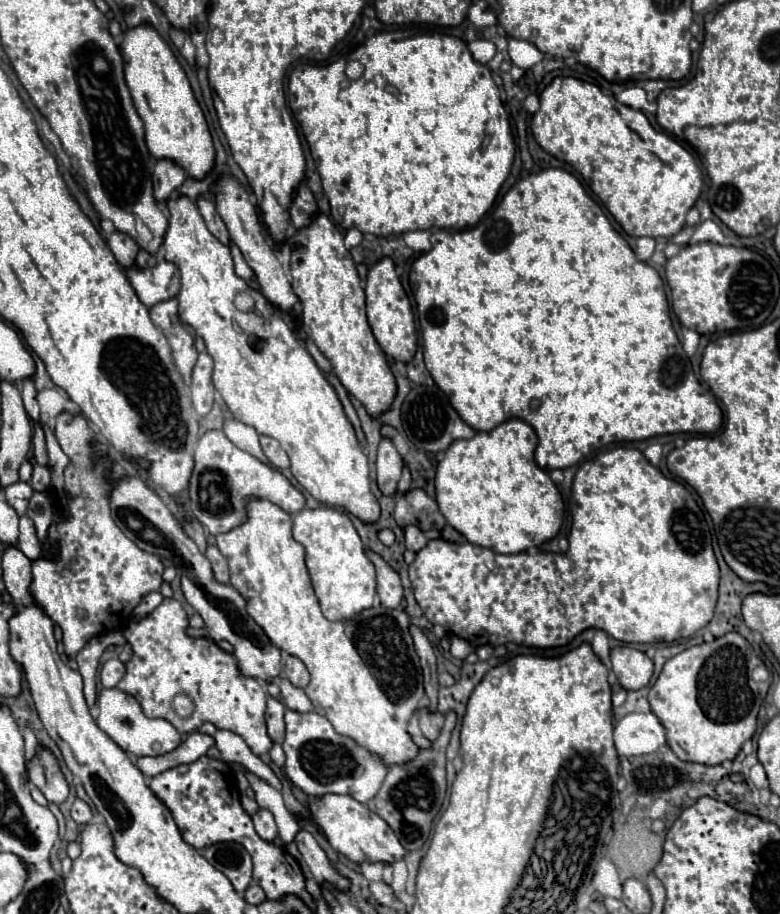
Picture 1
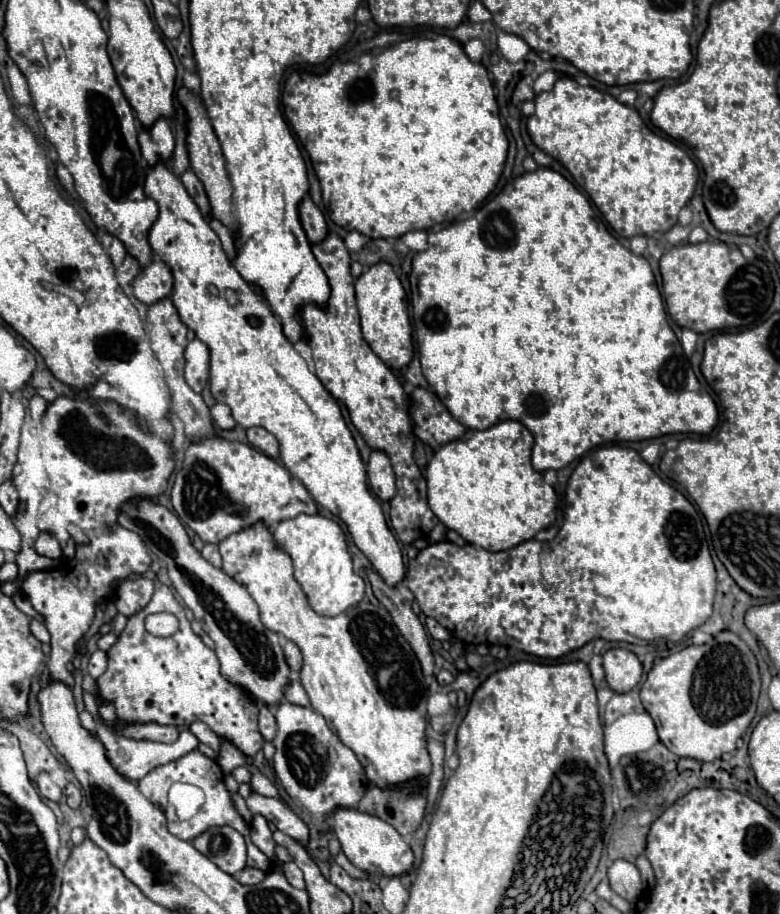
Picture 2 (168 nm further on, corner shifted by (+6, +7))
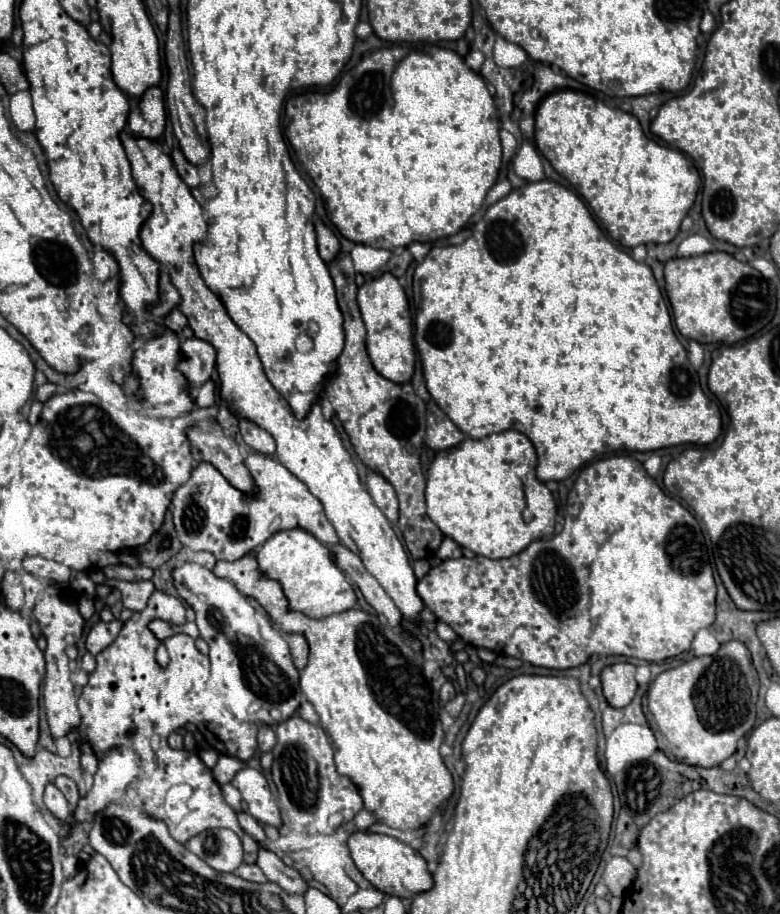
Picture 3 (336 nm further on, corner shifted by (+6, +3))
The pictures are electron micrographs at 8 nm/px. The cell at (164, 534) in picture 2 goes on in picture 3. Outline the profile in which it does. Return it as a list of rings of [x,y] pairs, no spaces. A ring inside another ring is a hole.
[[[186,562],[178,566],[174,570],[174,586],[194,608],[200,636],[210,646],[208,686],[220,694],[232,716],[240,722],[248,722],[248,706],[256,700],[278,708],[282,720],[294,716],[304,702],[304,694],[298,684],[298,670],[292,662],[284,634],[272,626],[264,610],[256,610],[232,582],[214,576],[214,572],[198,564]]]

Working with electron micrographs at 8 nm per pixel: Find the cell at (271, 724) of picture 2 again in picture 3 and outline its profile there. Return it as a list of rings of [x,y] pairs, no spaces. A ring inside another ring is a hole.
[[[260,726],[260,732],[258,732],[258,750],[264,754],[264,752],[270,752],[276,744],[276,734],[270,726]]]

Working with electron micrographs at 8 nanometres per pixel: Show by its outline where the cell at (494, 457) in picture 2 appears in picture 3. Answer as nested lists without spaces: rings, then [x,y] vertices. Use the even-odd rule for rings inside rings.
[[[518,430],[490,434],[482,440],[466,438],[460,446],[440,452],[430,470],[426,486],[426,506],[430,520],[462,548],[486,558],[510,558],[530,542],[550,536],[556,526],[556,504],[550,490],[536,478],[536,450]]]

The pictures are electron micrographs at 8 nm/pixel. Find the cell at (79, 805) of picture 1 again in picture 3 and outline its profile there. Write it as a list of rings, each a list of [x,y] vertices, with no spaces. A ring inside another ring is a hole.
[[[58,776],[58,780],[54,780],[54,786],[66,796],[66,800],[70,802],[70,806],[78,804],[78,788],[74,784],[74,780],[70,780],[68,776]]]

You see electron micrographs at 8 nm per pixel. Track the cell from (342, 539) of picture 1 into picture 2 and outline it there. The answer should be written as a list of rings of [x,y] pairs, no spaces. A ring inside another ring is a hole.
[[[298,514],[276,524],[272,530],[274,540],[284,548],[294,562],[294,576],[308,596],[316,614],[338,616],[346,608],[358,604],[364,596],[364,580],[354,572],[352,556],[346,544],[346,534],[338,522],[322,514]]]

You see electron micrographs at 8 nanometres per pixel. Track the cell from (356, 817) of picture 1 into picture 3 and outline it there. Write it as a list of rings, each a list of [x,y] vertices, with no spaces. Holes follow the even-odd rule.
[[[356,832],[348,840],[350,854],[358,866],[358,870],[364,874],[364,878],[378,888],[380,892],[396,898],[412,898],[420,892],[426,892],[434,886],[432,874],[428,870],[426,860],[420,856],[418,850],[412,846],[386,836],[386,834],[370,834],[370,832]]]

